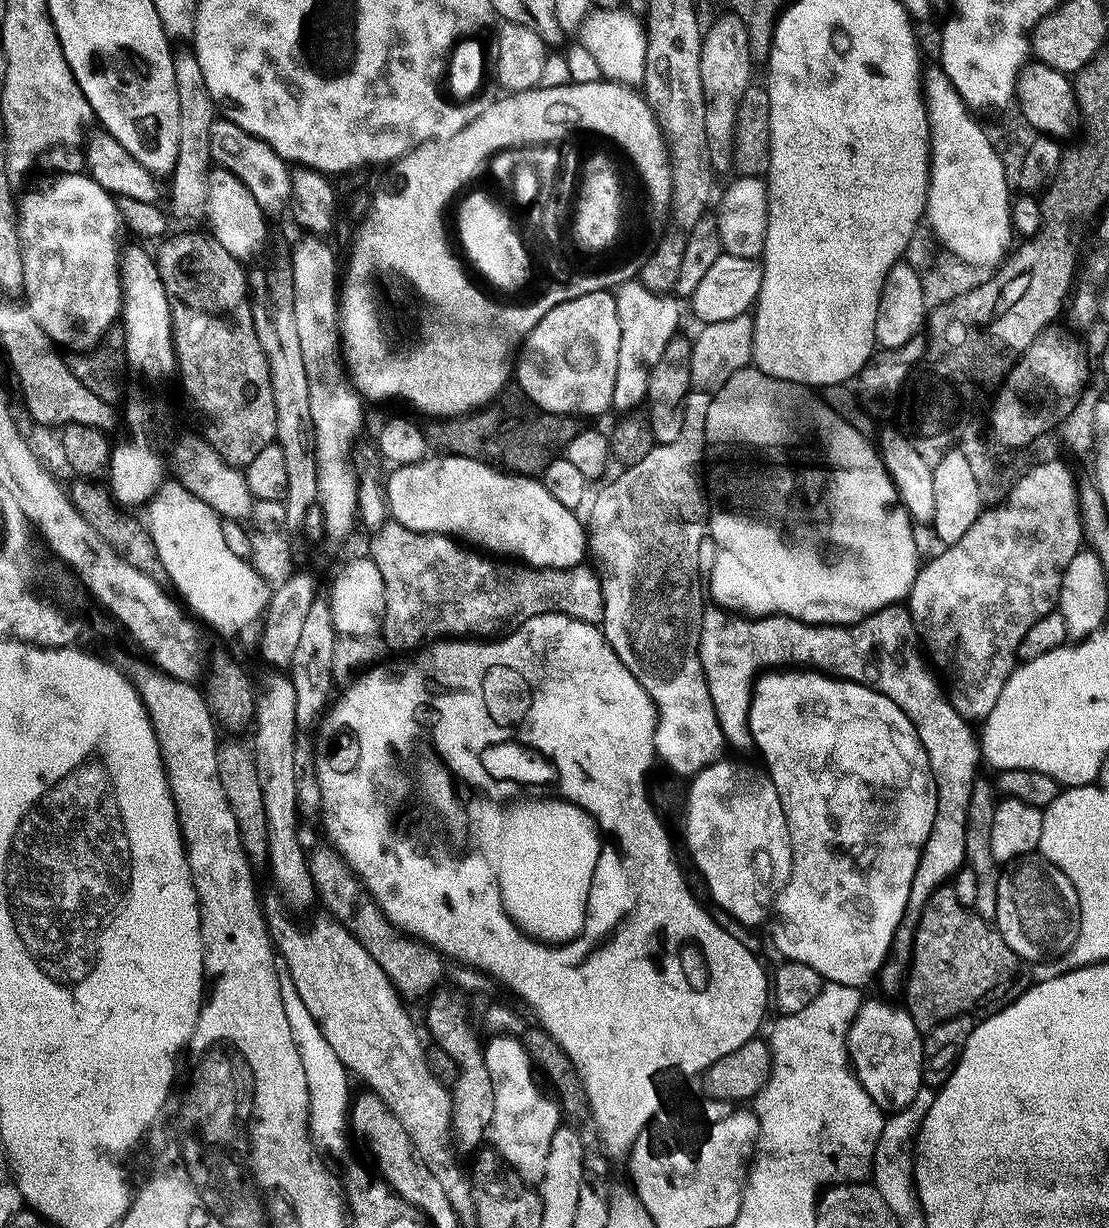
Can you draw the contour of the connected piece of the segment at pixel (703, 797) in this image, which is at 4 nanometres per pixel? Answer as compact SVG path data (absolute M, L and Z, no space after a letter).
M725 758L710 766L697 776L691 777L688 789L688 810L682 820L688 831L688 848L698 871L708 883L712 900L728 916L733 916L740 924L756 928L764 919L769 919L776 899L790 882L794 870L794 850L790 838L790 826L782 810L782 798L774 790L774 782L767 771L739 764Z

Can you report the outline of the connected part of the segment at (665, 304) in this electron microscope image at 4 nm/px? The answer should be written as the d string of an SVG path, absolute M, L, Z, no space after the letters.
M636 283L623 284L615 293L618 322L622 322L622 351L618 353L618 382L614 382L612 408L620 414L635 413L639 409L636 407L647 401L650 374L662 362L666 346L677 337L676 331L680 328L681 301L672 294L659 296L656 292L647 292Z

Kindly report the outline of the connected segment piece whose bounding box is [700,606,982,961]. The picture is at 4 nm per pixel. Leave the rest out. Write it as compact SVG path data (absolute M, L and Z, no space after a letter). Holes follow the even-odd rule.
M904 606L887 608L875 612L855 626L839 628L804 625L800 620L791 620L788 616L765 616L755 622L744 622L748 624L739 624L736 620L724 624L723 618L712 610L705 611L704 622L700 635L700 657L702 666L708 673L708 685L714 704L728 704L728 708L724 708L724 721L720 725L724 739L731 747L732 744L736 748L753 747L748 710L754 681L758 674L779 665L776 663L780 660L780 640L788 640L789 646L796 651L796 660L800 663L797 665L811 666L822 673L827 673L829 668L820 653L820 647L828 650L830 659L852 666L847 672L852 683L870 682L870 688L875 688L877 692L890 698L890 702L897 704L916 727L940 789L940 813L934 818L934 830L930 830L918 874L914 874L908 912L896 932L895 959L897 957L907 961L912 954L912 943L916 940L916 928L930 898L934 898L937 890L951 881L948 879L960 867L965 867L966 818L970 814L970 798L978 791L976 775L980 772L980 764L982 768L982 744L977 729L975 732L972 729L975 727L956 713L948 702L941 681L932 677L933 669L922 655L922 644L916 635L911 612ZM868 668L880 672L880 676L870 674Z

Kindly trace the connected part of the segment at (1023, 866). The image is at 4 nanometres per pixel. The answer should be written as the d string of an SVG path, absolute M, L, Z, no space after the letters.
M1024 858L1001 875L998 886L998 914L994 924L1002 934L1006 946L1010 946L1010 950L1014 950L1014 954L1018 954L1021 961L1040 960L1044 952L1068 954L1073 951L1076 939L1080 937L1080 899L1070 878L1066 878L1062 870L1058 870L1043 858Z

